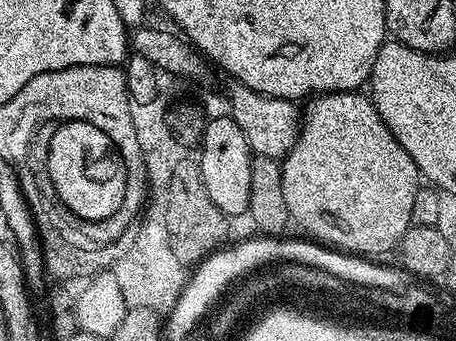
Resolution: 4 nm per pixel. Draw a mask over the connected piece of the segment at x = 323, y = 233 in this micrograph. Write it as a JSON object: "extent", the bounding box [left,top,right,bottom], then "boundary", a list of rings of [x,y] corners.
{"extent":[280,93,419,257],"boundary":[[[329,93],[324,98],[310,98],[303,107],[294,147],[280,160],[280,164],[289,218],[305,230],[302,232],[309,239],[320,244],[358,256],[381,257],[384,251],[392,252],[396,248],[403,233],[407,233],[413,223],[411,205],[415,205],[419,186],[417,166],[415,161],[411,161],[407,149],[395,141],[368,94]]]}

